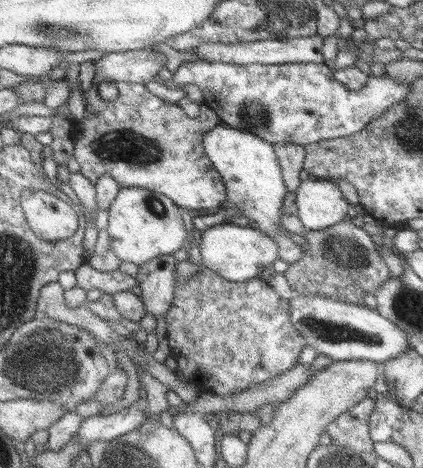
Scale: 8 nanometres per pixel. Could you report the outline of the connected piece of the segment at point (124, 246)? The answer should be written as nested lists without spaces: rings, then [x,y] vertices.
[[[122,187],[107,212],[110,215],[107,227],[110,248],[121,262],[140,267],[157,256],[175,254],[187,242],[182,219],[184,210],[166,196],[141,187]]]

